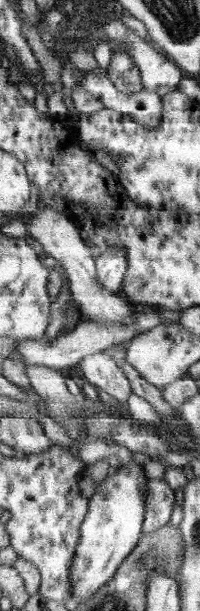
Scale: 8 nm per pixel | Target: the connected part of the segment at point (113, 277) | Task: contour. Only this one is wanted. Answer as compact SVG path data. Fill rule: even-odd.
M115 247L112 254L96 257L96 267L99 283L111 293L120 293L129 268L125 247Z

